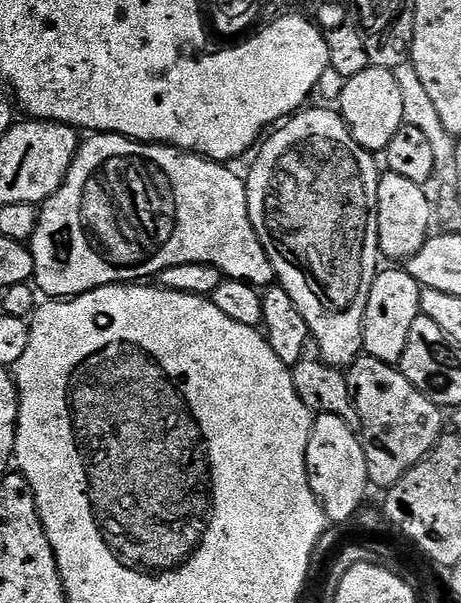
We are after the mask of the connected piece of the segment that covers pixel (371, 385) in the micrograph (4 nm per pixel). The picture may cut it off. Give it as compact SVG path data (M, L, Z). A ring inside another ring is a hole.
M363 355L354 361L349 366L347 382L351 384L351 393L355 397L369 482L372 486L395 485L444 436L444 410L417 391L417 387L413 387L394 364L375 357Z

